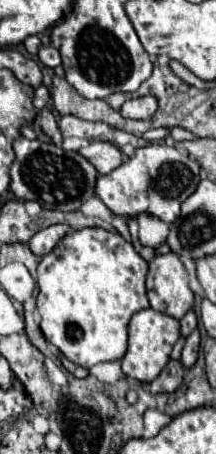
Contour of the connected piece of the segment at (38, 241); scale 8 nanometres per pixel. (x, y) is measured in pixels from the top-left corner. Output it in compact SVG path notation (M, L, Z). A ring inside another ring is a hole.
M62 223L62 225L50 225L50 227L46 227L46 229L42 229L42 231L38 231L32 239L30 239L30 251L34 253L34 255L38 255L38 257L42 257L42 255L48 255L56 245L58 245L58 241L68 233L68 225L66 223Z

